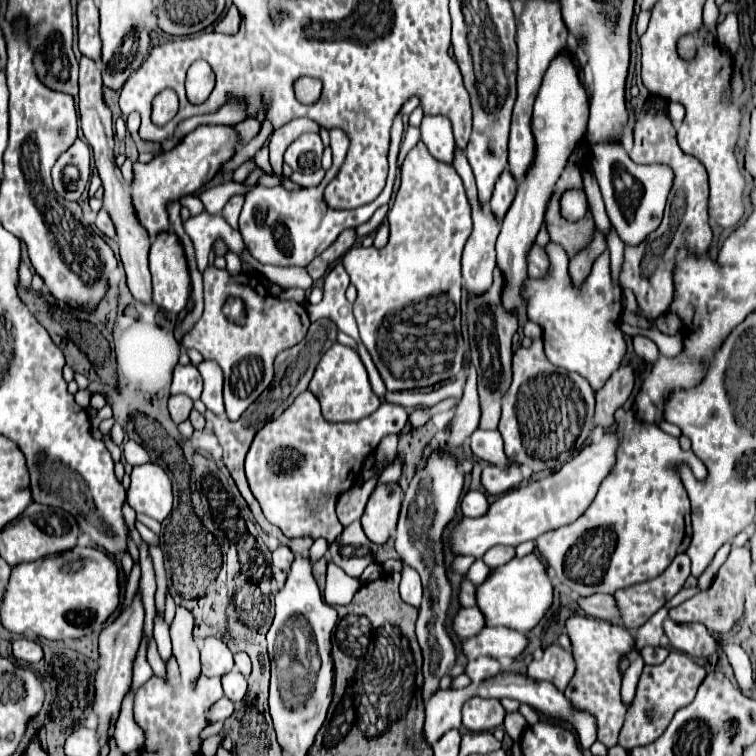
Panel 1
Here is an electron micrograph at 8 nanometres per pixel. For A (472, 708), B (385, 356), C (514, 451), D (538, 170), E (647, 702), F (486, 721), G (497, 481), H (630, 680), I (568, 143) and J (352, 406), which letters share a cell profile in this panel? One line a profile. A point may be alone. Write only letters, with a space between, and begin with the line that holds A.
A F
B
C
D I
E
G
H
J

